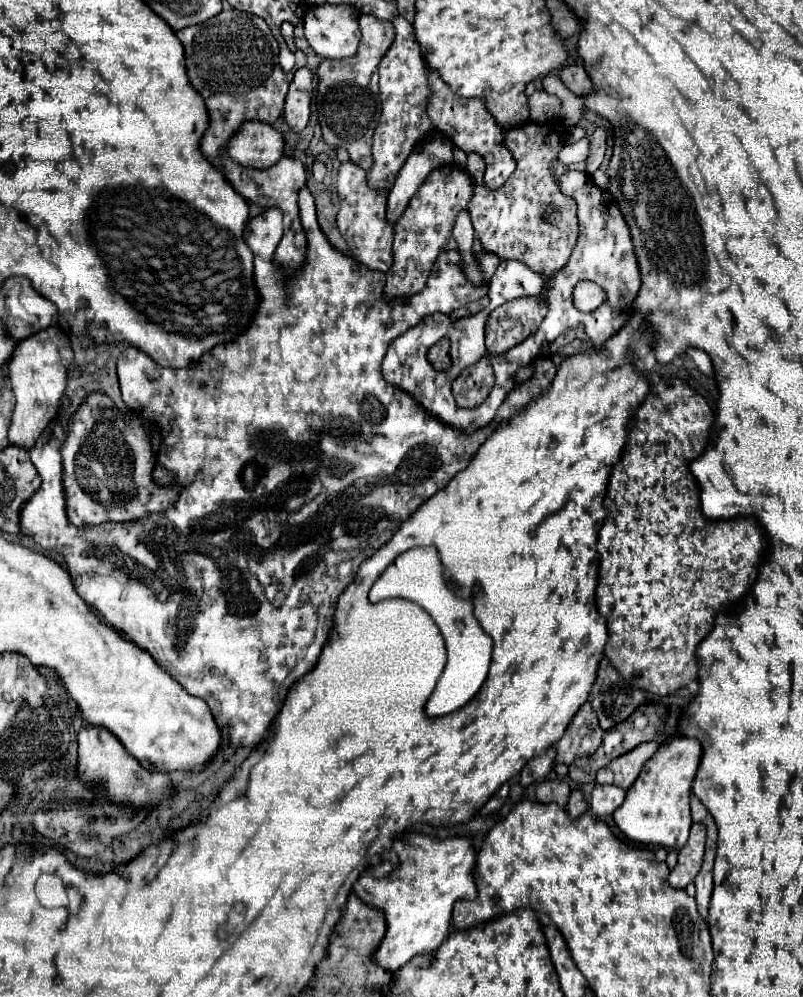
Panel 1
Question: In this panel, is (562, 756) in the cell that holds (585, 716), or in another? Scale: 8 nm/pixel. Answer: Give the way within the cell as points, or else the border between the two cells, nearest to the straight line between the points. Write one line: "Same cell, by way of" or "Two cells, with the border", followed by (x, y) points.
Same cell, by way of (561, 751)

